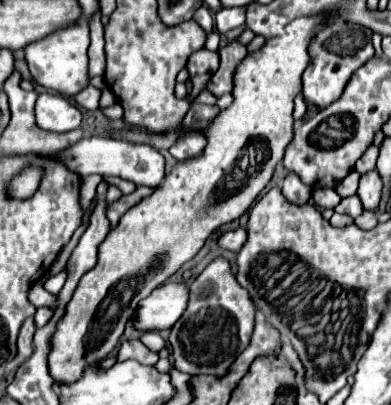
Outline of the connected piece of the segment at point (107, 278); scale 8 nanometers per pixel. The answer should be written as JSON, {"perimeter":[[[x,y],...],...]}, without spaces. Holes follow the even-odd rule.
{"perimeter":[[[312,16],[296,18],[292,24],[286,26],[286,30],[284,30],[282,36],[276,36],[276,38],[268,40],[258,52],[250,52],[250,54],[242,60],[242,64],[236,68],[234,90],[232,90],[232,96],[234,96],[232,106],[226,108],[226,110],[222,110],[222,114],[220,114],[220,116],[210,124],[210,128],[206,130],[208,148],[204,150],[204,154],[202,154],[200,158],[192,158],[192,160],[178,162],[178,164],[172,168],[172,172],[166,174],[166,178],[164,178],[162,184],[156,188],[156,192],[154,192],[152,196],[144,198],[140,204],[132,206],[132,208],[122,216],[122,220],[118,222],[118,226],[116,226],[116,228],[108,234],[108,238],[102,242],[102,246],[100,246],[100,250],[98,250],[98,264],[96,264],[90,272],[86,272],[86,274],[82,276],[82,280],[80,280],[80,284],[78,284],[78,288],[76,288],[72,300],[68,302],[68,308],[64,310],[64,314],[60,316],[60,320],[56,322],[56,332],[52,334],[52,340],[50,340],[50,352],[48,352],[48,372],[50,372],[52,380],[54,380],[54,386],[58,386],[58,384],[74,384],[74,380],[80,380],[80,376],[84,374],[84,370],[86,370],[88,366],[92,366],[92,364],[104,360],[104,358],[116,348],[116,344],[118,344],[120,336],[124,334],[124,328],[126,328],[126,324],[130,322],[130,318],[132,318],[134,310],[138,308],[140,300],[144,300],[146,296],[150,296],[150,292],[152,292],[154,288],[158,288],[160,284],[164,284],[164,282],[166,282],[166,280],[168,280],[168,278],[170,278],[170,276],[172,276],[172,274],[184,264],[184,262],[188,262],[190,258],[194,258],[194,256],[198,254],[198,250],[202,248],[202,244],[206,242],[206,238],[208,238],[218,226],[222,226],[222,224],[226,224],[226,222],[232,222],[232,220],[236,220],[240,214],[244,214],[244,212],[250,208],[250,204],[256,200],[256,196],[262,192],[262,188],[268,184],[268,180],[270,180],[270,176],[272,176],[272,172],[274,172],[274,166],[276,166],[278,160],[284,156],[284,148],[288,146],[288,142],[292,140],[292,134],[294,134],[294,128],[292,128],[292,126],[294,126],[294,118],[292,118],[294,96],[296,96],[296,94],[300,92],[300,88],[302,88],[302,80],[300,80],[300,76],[302,76],[304,68],[306,68],[308,62],[310,62],[310,56],[308,56],[308,44],[310,44],[310,40],[312,40],[314,36],[316,36],[316,20],[312,20]],[[250,142],[254,142],[254,144],[264,144],[264,162],[262,162],[256,170],[252,170],[250,174],[246,174],[242,186],[240,186],[234,194],[224,194],[224,192],[222,192],[222,186],[224,186],[224,182],[226,182],[226,176],[230,176],[230,174],[234,172],[234,168],[240,166],[240,160],[242,160],[242,156],[246,154],[246,148],[250,146]]]}

